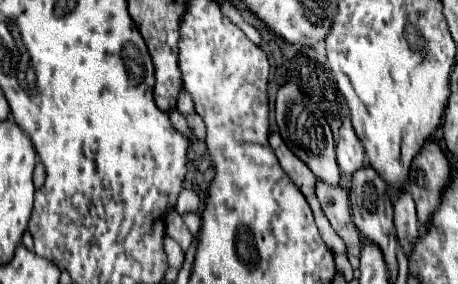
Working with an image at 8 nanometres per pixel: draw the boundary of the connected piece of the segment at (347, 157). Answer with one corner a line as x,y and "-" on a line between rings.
345,118
339,130
339,140
335,150
337,150
337,166
345,176
353,176
359,168
367,164
367,156
363,152
363,146
359,144
359,138
353,132
349,118

